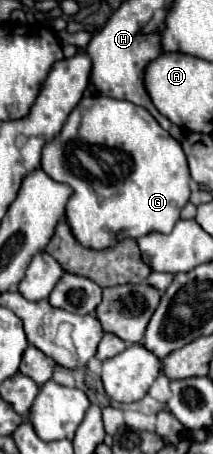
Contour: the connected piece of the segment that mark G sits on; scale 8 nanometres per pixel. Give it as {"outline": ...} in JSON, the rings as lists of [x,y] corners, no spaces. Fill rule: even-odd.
{"outline":[[[88,96],[78,102],[60,136],[46,144],[42,170],[56,182],[66,182],[74,188],[74,196],[66,206],[66,218],[78,242],[94,250],[110,248],[124,236],[140,238],[148,232],[170,234],[180,220],[180,210],[190,198],[190,170],[180,142],[174,140],[146,108],[106,96]]]}

